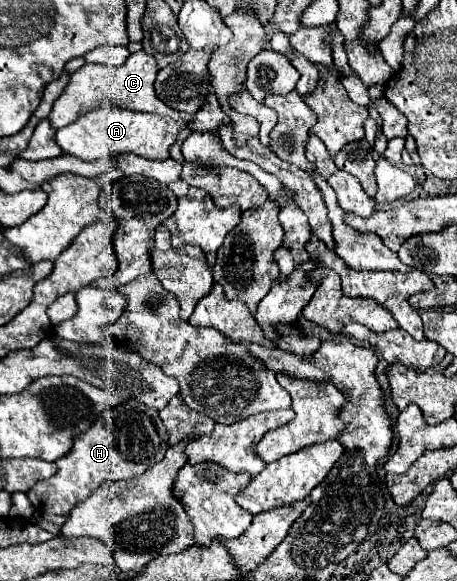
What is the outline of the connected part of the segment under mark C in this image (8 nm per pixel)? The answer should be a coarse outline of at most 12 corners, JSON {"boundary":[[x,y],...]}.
{"boundary":[[156,59],[86,63],[50,113],[54,129],[106,103],[186,119],[154,93]]}

